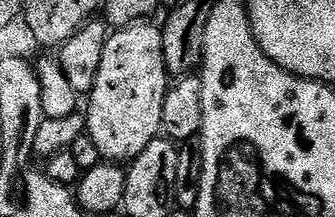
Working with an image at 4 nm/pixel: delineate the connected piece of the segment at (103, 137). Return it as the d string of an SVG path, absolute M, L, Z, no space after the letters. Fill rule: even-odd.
M148 20L136 21L134 25L120 26L110 32L103 47L103 63L99 63L99 75L95 75L95 87L87 94L89 109L84 110L85 133L99 147L99 155L109 163L131 163L143 151L147 143L158 140L163 119L163 99L167 95L171 78L163 55L162 26L149 25Z

